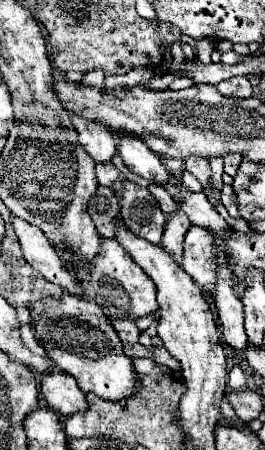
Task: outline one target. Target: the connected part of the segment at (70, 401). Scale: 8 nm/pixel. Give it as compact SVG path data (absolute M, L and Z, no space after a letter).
M49 372L41 376L41 392L47 404L63 416L77 414L79 410L87 410L85 392L79 392L79 386L73 376L65 372Z

